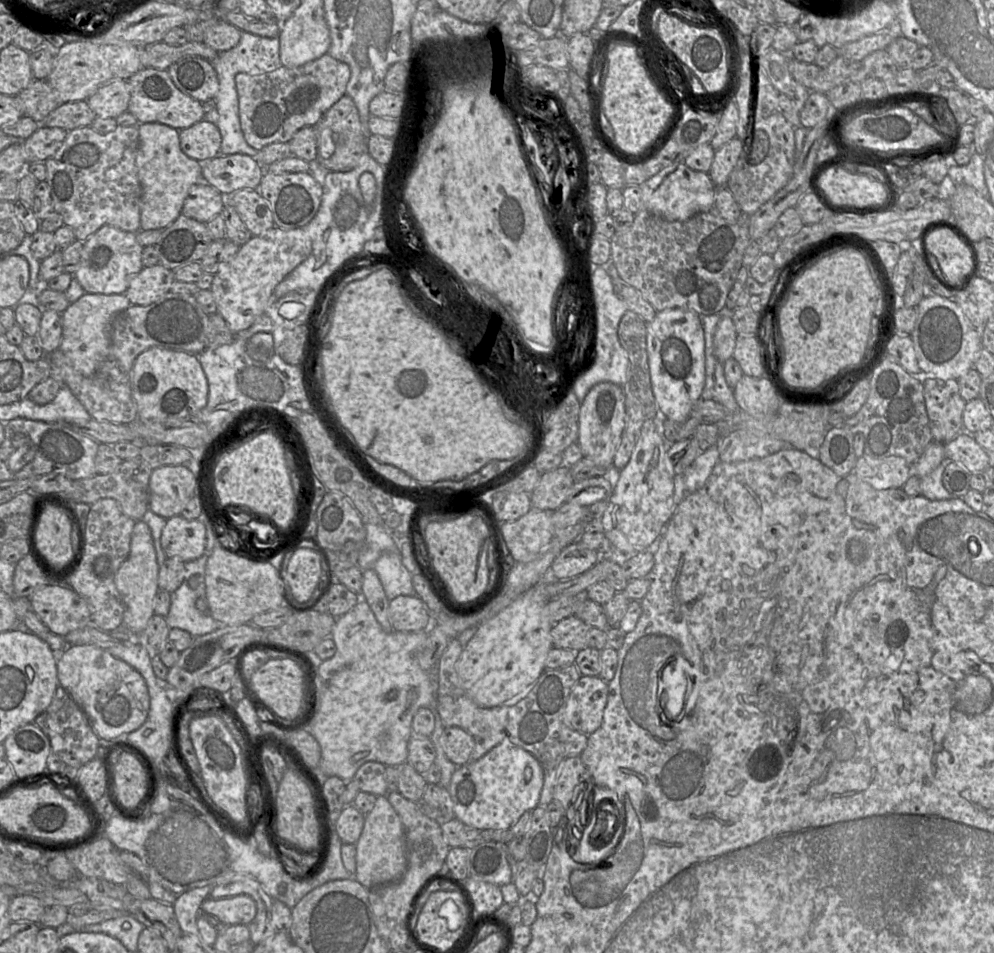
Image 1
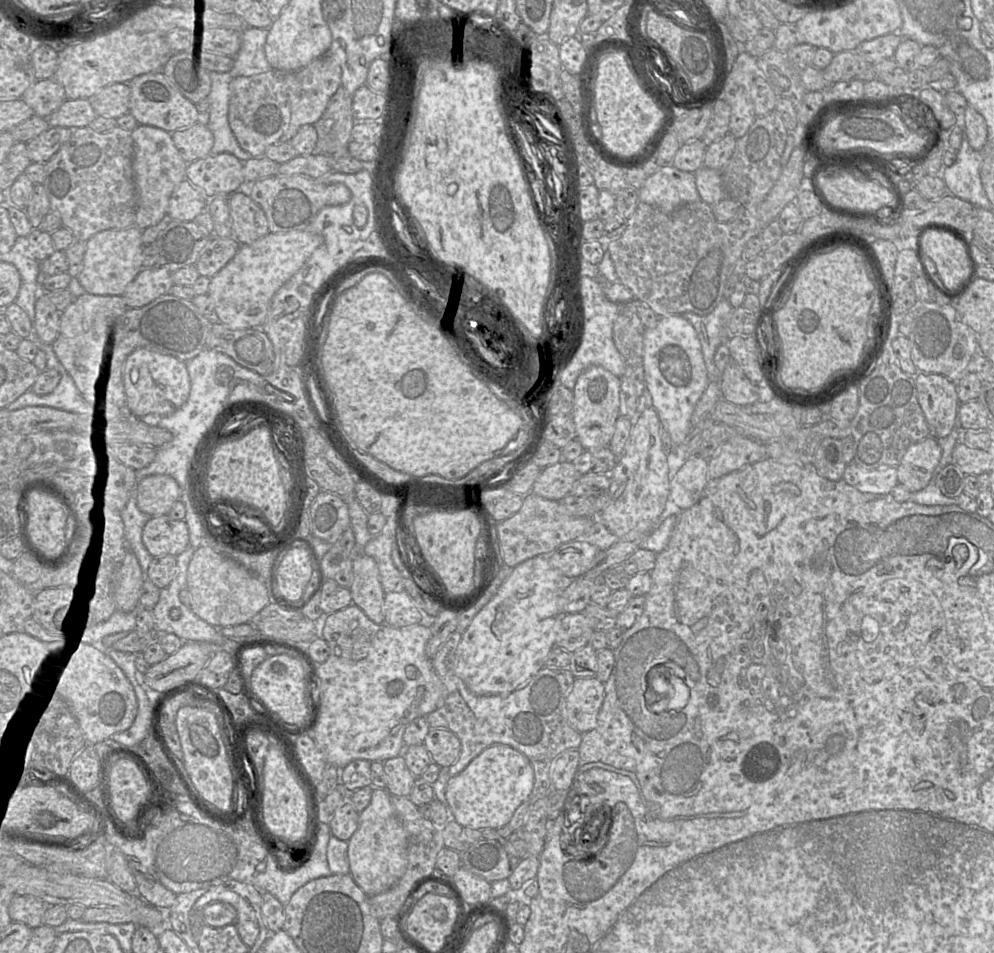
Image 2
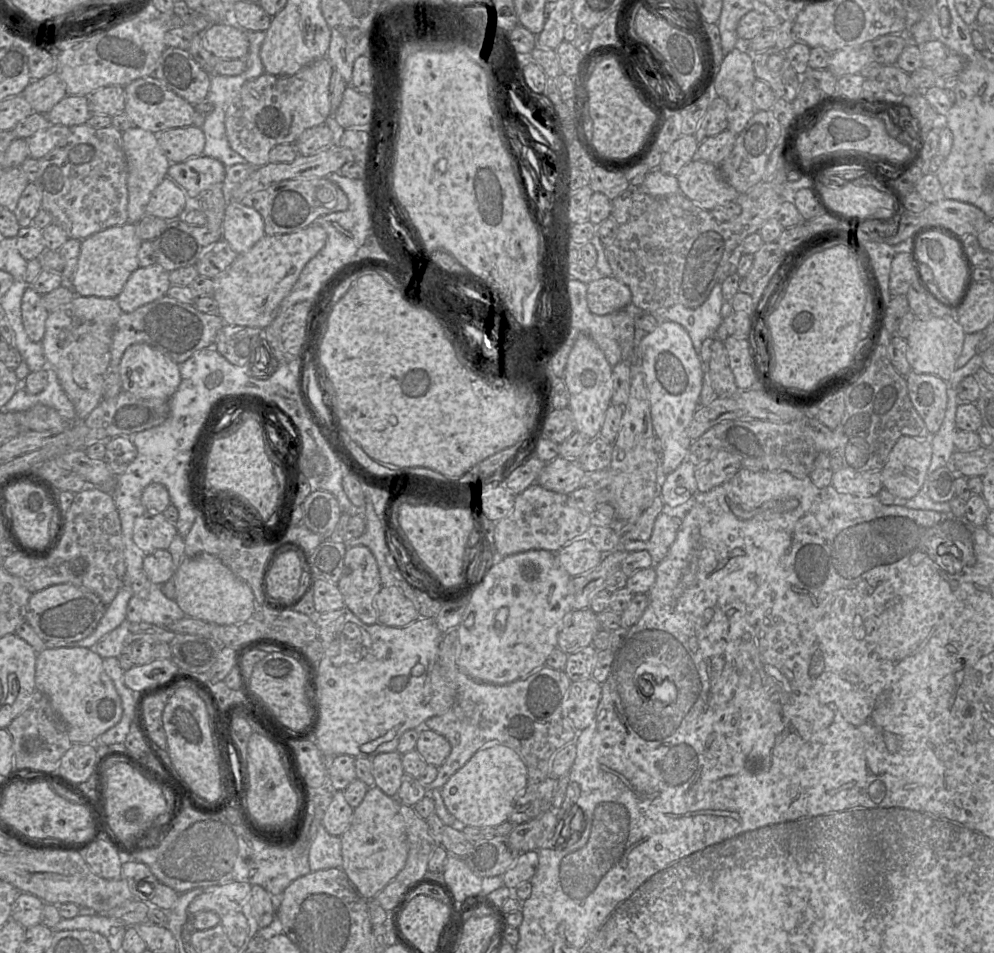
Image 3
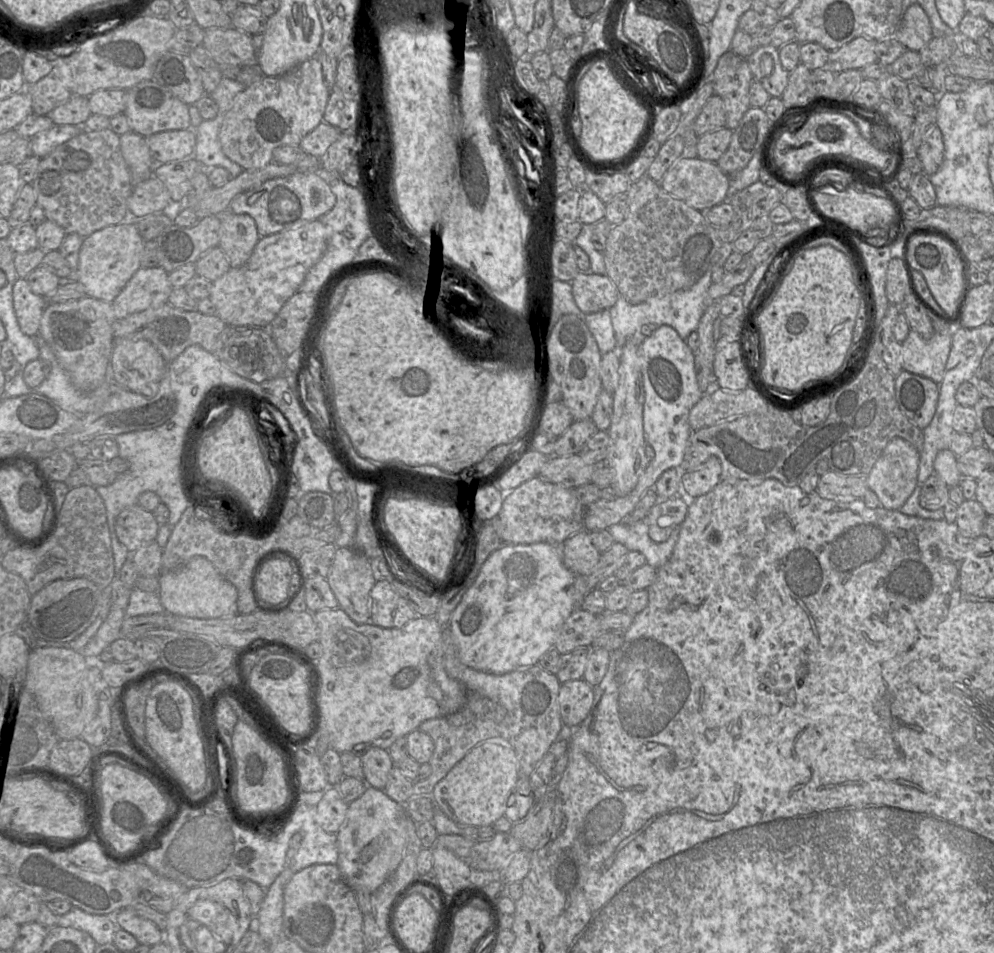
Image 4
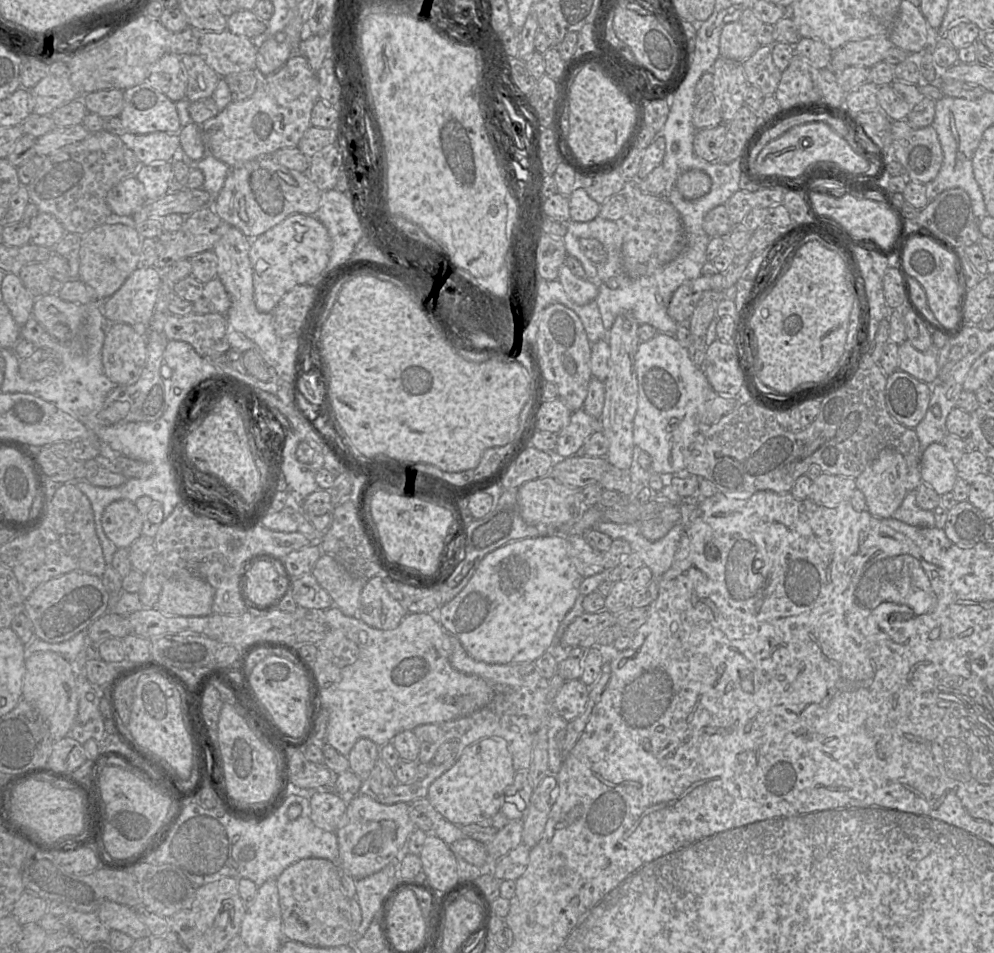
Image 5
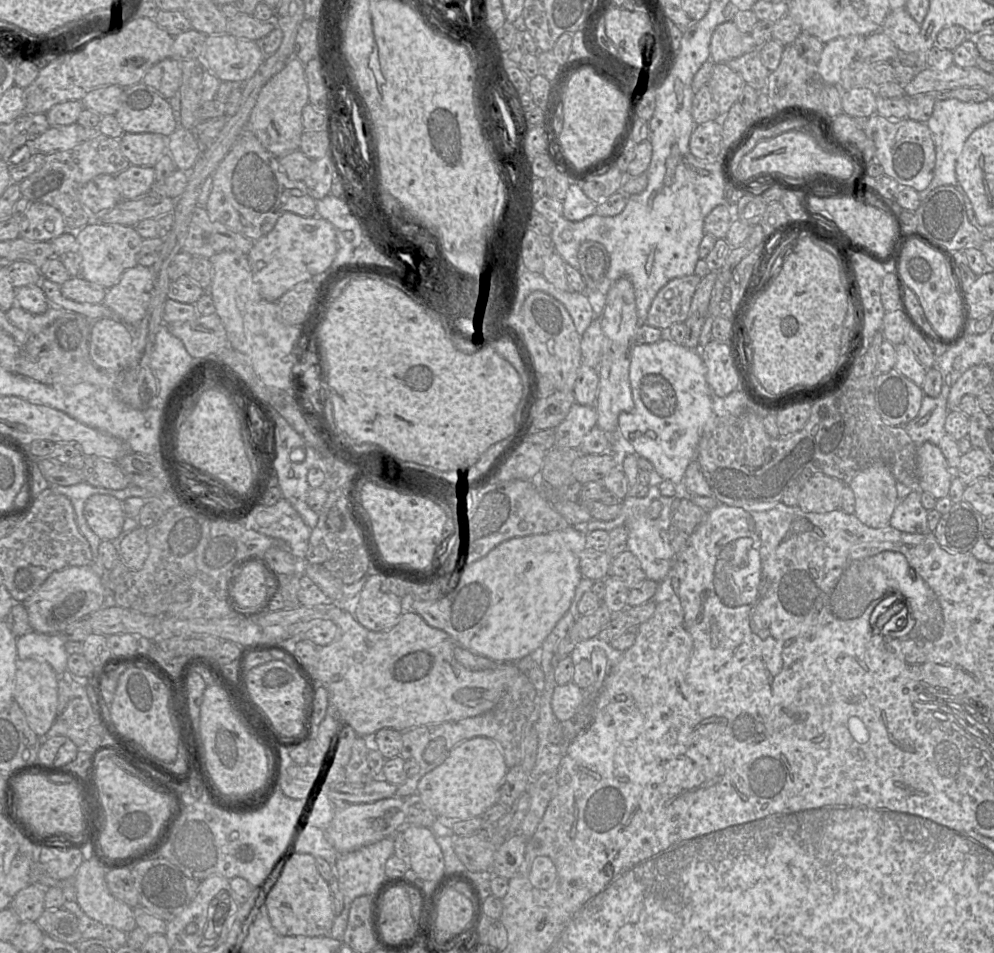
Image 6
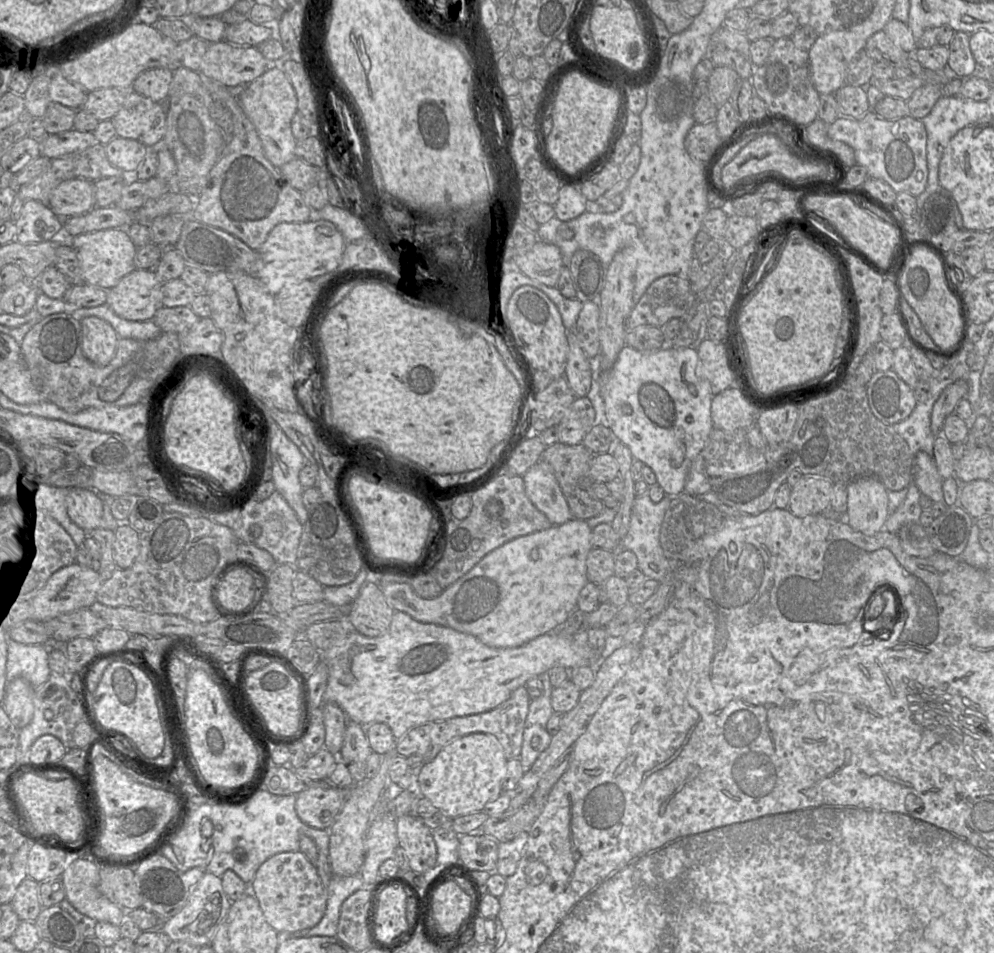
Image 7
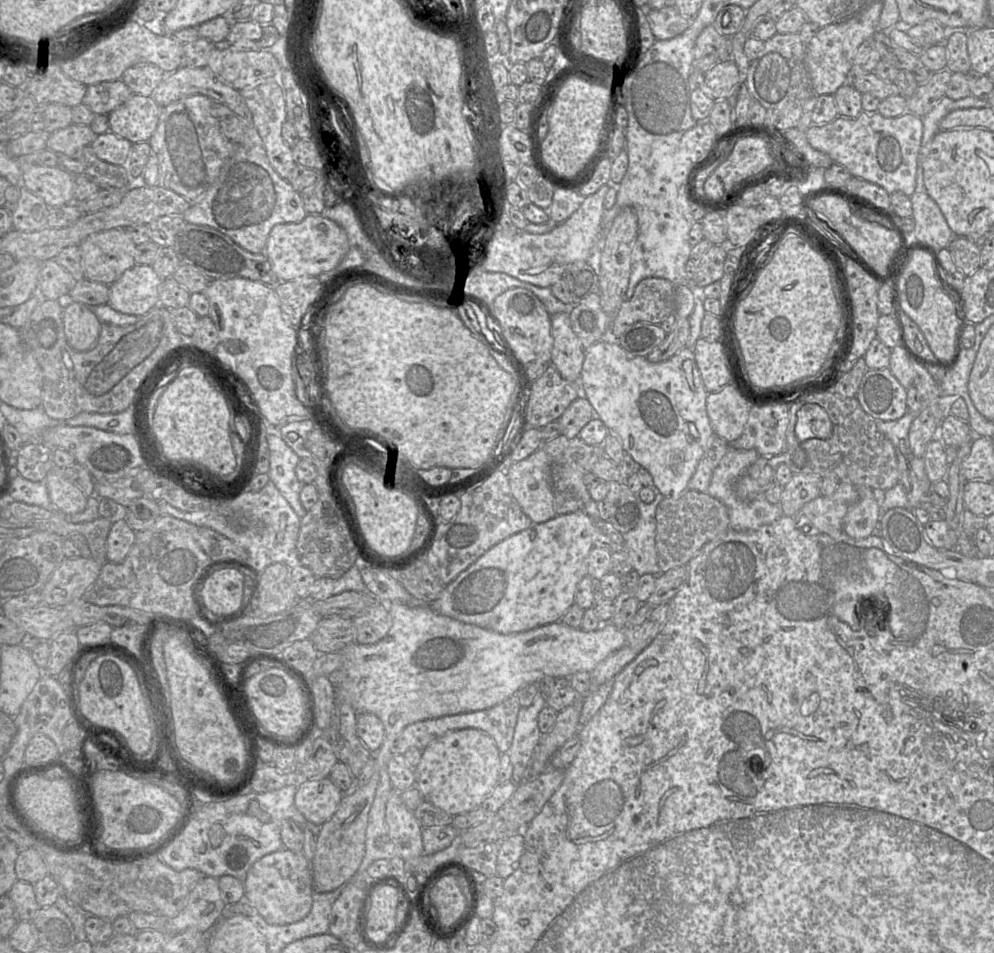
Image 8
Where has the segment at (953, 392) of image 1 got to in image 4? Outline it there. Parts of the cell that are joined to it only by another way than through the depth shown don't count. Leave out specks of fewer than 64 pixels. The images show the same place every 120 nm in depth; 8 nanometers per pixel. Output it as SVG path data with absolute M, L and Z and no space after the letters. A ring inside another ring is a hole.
M903 370L895 377L895 394L903 414L924 430L936 412L939 384L929 378Z

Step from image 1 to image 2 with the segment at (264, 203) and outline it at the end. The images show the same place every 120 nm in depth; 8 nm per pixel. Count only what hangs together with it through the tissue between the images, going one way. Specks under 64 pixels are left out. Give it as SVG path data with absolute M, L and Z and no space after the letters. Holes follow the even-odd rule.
M242 192L230 195L232 236L241 244L250 244L264 237L269 231L263 209Z

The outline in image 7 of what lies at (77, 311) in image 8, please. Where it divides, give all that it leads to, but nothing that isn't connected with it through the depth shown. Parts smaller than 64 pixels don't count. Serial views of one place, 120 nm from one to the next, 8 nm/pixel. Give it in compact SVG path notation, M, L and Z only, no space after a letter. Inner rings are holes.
M97 316L84 317L80 322L84 355L96 365L109 364L117 349L117 332L110 323Z

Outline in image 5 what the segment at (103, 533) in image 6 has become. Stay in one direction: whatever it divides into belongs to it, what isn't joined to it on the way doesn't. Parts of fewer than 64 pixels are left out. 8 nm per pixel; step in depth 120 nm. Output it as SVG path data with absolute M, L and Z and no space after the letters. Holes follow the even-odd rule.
M116 500L106 506L101 524L105 535L118 547L128 549L142 535L146 515L142 515L134 502Z

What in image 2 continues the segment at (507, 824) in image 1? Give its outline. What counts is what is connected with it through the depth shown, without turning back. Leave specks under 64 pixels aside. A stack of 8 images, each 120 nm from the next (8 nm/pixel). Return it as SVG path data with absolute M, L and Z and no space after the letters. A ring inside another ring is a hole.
M493 744L484 749L446 786L449 812L463 827L476 830L506 826L516 809L526 801L534 786L534 770L529 759L509 745Z

